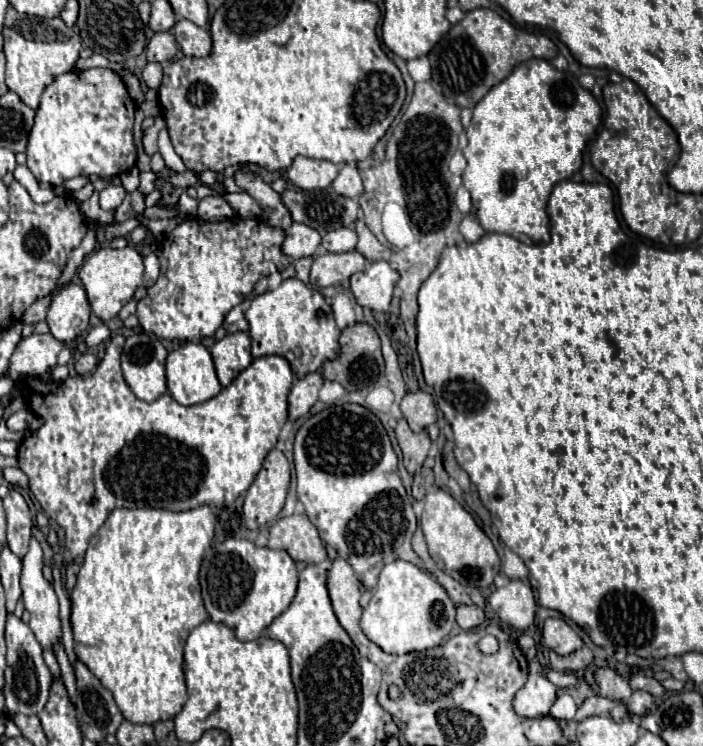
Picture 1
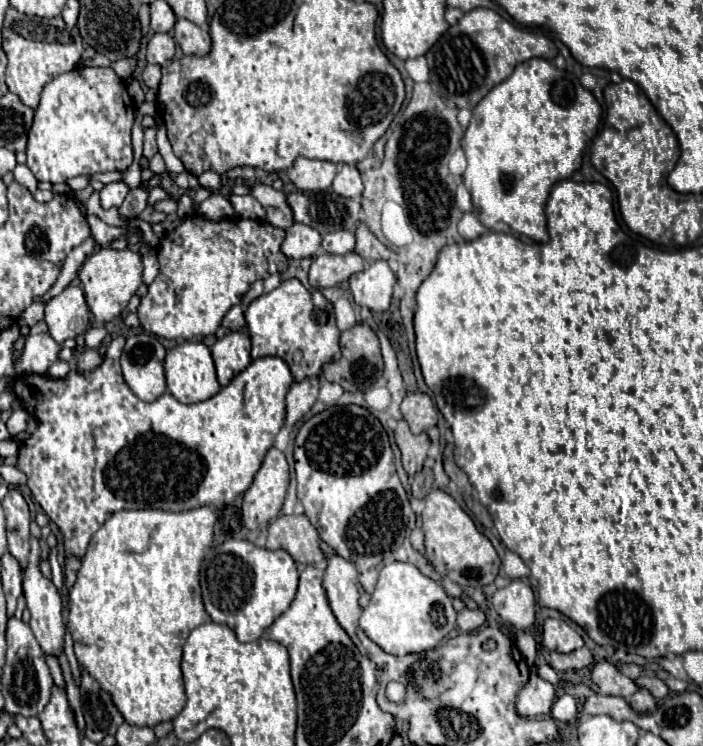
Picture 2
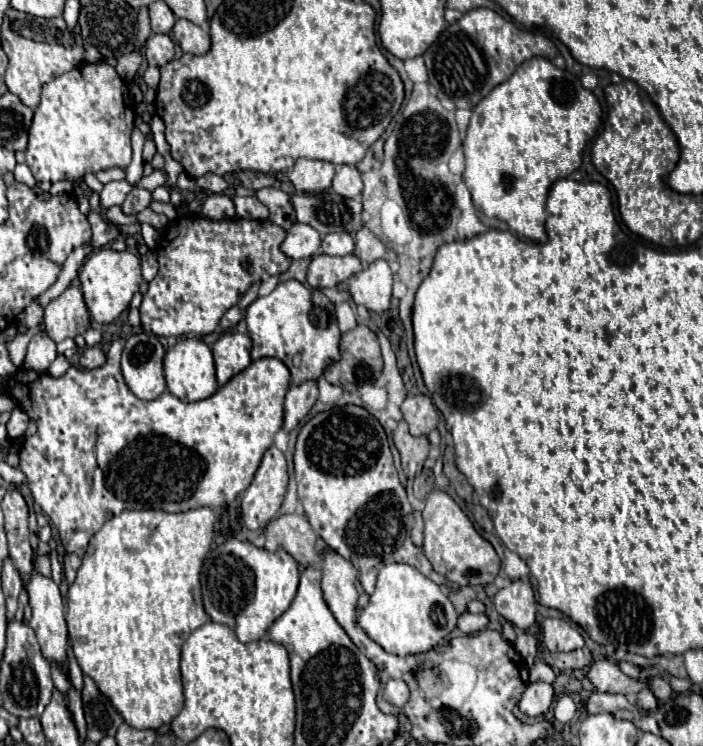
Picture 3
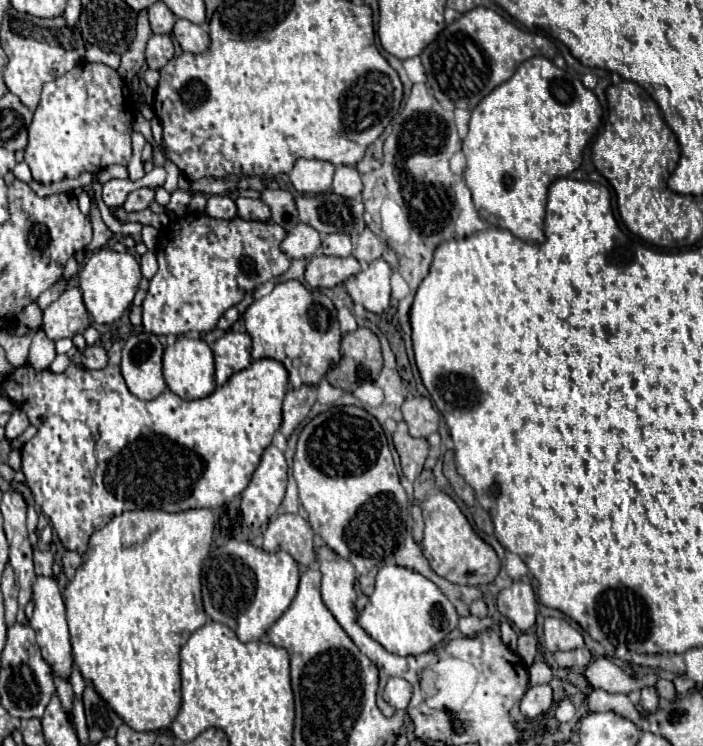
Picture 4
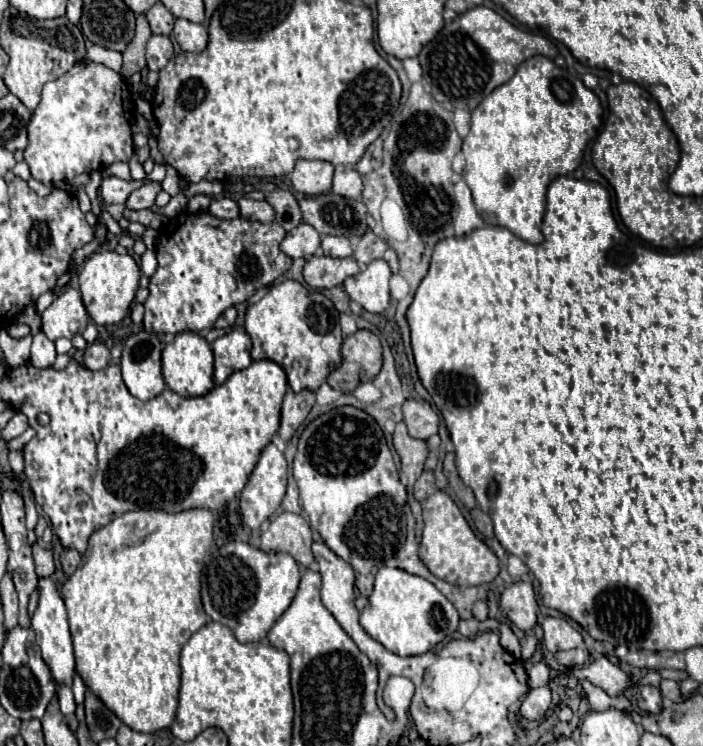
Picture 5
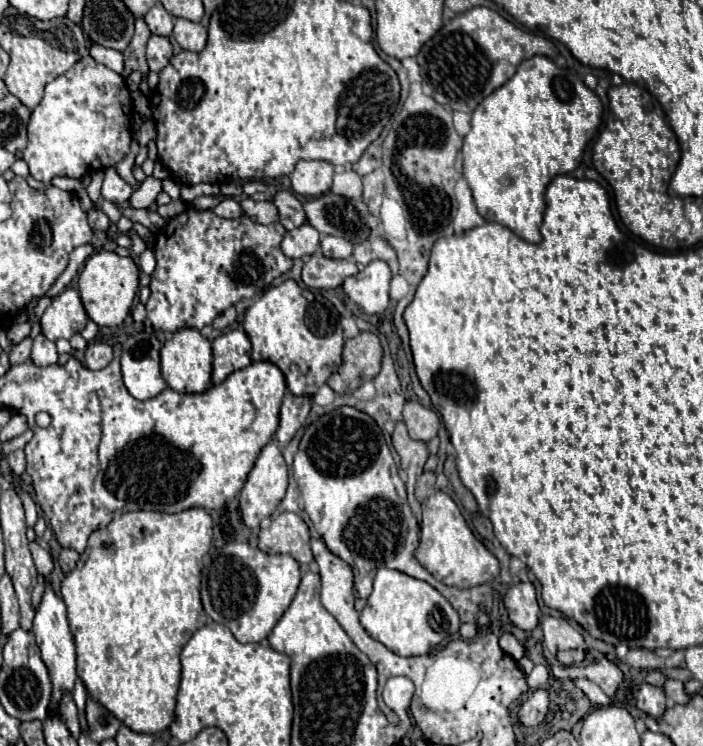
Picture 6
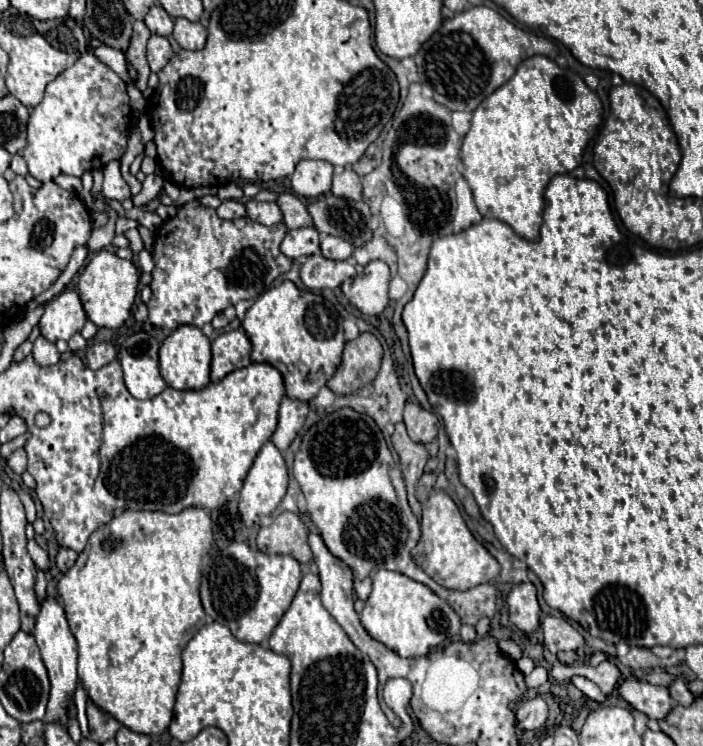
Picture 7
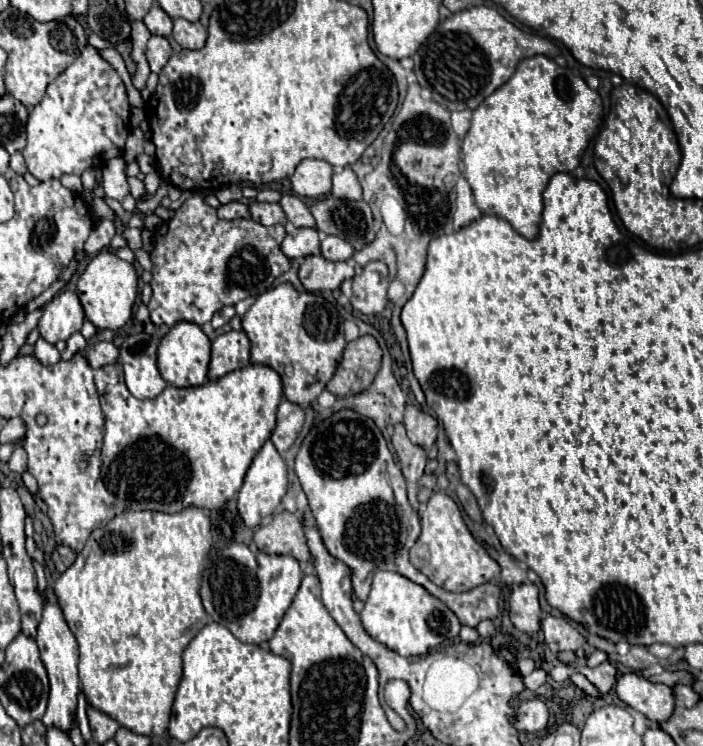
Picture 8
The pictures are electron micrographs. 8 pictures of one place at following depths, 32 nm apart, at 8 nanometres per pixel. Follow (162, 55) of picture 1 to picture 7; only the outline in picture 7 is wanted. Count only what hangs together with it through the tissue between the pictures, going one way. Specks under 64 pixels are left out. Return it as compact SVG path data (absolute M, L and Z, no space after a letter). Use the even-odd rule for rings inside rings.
M150 36L148 40L148 64L152 72L160 72L172 58L172 46L164 36Z

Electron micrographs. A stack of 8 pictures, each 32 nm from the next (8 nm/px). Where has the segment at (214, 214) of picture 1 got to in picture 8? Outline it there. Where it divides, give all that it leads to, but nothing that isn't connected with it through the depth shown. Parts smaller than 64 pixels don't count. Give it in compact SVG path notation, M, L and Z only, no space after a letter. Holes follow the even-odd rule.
M228 202L218 208L218 216L222 220L234 220L234 218L248 218L250 212L246 202Z

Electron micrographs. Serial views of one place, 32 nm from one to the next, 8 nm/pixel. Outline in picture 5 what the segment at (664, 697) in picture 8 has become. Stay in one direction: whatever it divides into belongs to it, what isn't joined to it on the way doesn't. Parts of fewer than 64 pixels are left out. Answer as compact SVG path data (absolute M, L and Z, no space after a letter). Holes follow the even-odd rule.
M644 686L642 692L640 692L640 700L638 700L638 706L650 714L658 714L660 712L660 706L662 706L662 696L660 696L660 690L654 688L654 686Z

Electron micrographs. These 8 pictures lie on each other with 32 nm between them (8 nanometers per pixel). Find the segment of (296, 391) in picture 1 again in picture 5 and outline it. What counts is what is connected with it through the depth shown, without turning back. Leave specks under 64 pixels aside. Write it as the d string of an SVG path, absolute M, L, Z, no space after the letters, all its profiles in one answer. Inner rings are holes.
M288 390L286 392L284 404L282 404L282 422L280 422L280 430L278 430L278 434L286 442L292 438L296 428L304 422L310 408L314 406L314 402L316 402L316 396L312 390L302 390L302 392Z

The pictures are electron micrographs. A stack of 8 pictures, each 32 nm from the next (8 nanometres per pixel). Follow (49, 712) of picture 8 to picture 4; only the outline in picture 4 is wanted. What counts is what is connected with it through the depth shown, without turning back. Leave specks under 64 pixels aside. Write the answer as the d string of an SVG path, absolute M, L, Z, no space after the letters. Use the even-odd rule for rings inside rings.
M36 576L36 582L32 584L32 600L34 600L34 614L28 624L36 632L36 640L42 650L42 658L52 666L52 670L56 674L68 678L70 670L72 670L72 644L70 644L70 634L68 634L68 624L66 624L64 600L62 600L62 594L60 594L54 578Z

